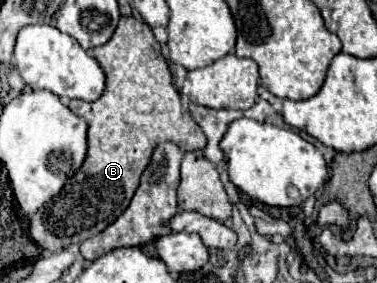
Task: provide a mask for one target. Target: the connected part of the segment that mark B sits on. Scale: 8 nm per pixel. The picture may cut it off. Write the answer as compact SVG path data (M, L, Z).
M122 17L114 35L108 43L92 49L92 55L98 59L106 73L106 89L98 101L86 103L86 101L70 101L70 109L84 117L88 121L88 155L84 165L78 169L78 173L64 185L64 189L42 207L30 223L30 237L48 251L60 251L68 245L78 245L84 239L104 231L114 219L122 215L122 211L128 207L134 191L138 189L140 175L150 163L150 157L154 153L154 147L158 147L164 141L172 141L180 147L182 153L186 151L200 151L206 147L206 137L198 123L192 119L190 111L182 105L180 95L174 87L172 73L168 67L168 61L162 57L160 45L154 39L152 29L136 17Z

